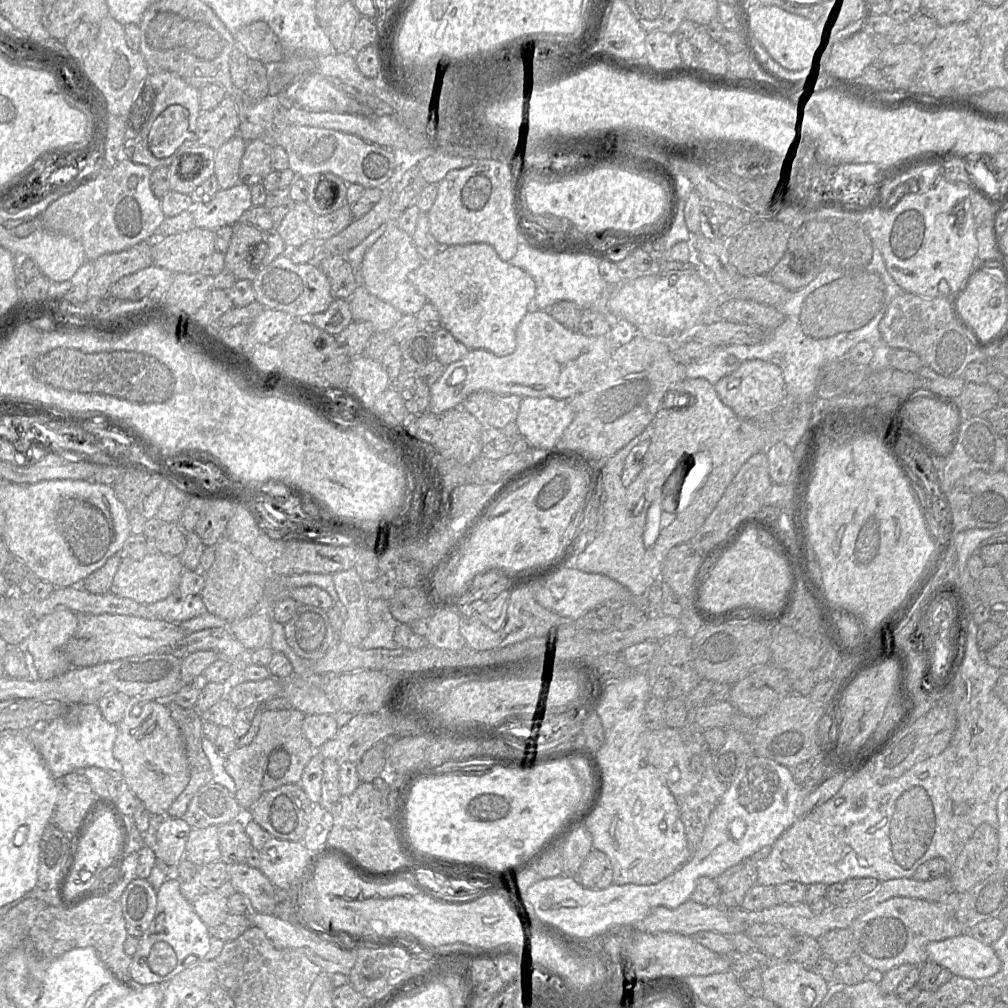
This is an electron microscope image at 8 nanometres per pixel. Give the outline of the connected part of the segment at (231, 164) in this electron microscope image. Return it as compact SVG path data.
M237 134L215 150L214 175L220 189L229 189L240 182L239 168L246 143Z

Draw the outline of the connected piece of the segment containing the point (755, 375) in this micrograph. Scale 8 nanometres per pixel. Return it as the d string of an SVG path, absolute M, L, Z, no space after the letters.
M760 359L744 361L734 372L721 378L714 388L722 403L743 419L771 413L786 397L786 386L780 367Z

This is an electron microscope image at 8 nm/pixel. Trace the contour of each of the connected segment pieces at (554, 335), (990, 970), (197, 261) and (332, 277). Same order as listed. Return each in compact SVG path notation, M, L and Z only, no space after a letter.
M544 310L527 312L516 329L516 342L516 349L510 355L497 356L485 349L469 350L462 359L447 365L440 379L430 386L431 396L428 411L439 414L453 408L460 408L463 401L476 391L490 391L500 395L517 395L522 398L571 399L579 392L589 389L596 374L615 350L612 348L609 334L586 336L580 332L573 332Z
M969 932L926 946L928 960L961 976L984 982L1001 969L1001 961L990 945L973 938Z
M193 227L186 232L151 240L152 263L174 274L200 273L215 251L214 231L205 228Z
M335 255L320 262L319 268L328 278L335 299L348 300L358 287L354 269L345 255Z

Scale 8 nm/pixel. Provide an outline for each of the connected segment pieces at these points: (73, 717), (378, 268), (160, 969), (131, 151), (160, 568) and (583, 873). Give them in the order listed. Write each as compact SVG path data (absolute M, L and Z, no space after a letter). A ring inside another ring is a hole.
M97 703L71 704L65 714L26 731L27 738L42 756L52 777L58 779L87 767L114 770L122 773L121 763L113 756L118 725L108 722Z
M395 223L388 224L386 231L367 250L360 265L364 286L370 294L389 303L403 315L416 315L428 302L409 282L408 275L423 263L412 236L401 230Z
M171 875L157 890L157 911L150 927L139 938L130 964L130 976L141 986L166 984L185 968L203 960L210 948L210 928L180 891L181 881Z
M150 72L150 75L148 76L147 81L145 82L145 84L142 87L139 95L136 98L136 101L134 103L134 106L132 107L132 111L131 111L130 115L127 117L127 130L126 130L125 137L124 137L124 142L122 144L122 157L128 158L128 159L130 159L131 161L133 161L135 163L141 163L141 164L147 165L151 169L155 169L155 168L157 168L159 166L167 166L168 167L172 163L172 161L174 161L175 159L180 159L180 158L175 158L175 154L177 153L179 148L187 140L196 139L196 125L197 125L197 120L198 120L198 117L199 117L200 113L201 113L201 109L200 109L200 103L199 103L199 89L196 89L196 88L192 87L191 85L187 84L181 77L179 77L175 73L171 73L171 72Z
M159 552L153 555L145 554L143 558L134 560L123 555L109 591L119 597L149 605L176 592L183 571L179 557L167 556Z
M592 849L574 877L584 887L600 890L613 883L613 867L609 857L602 851Z

